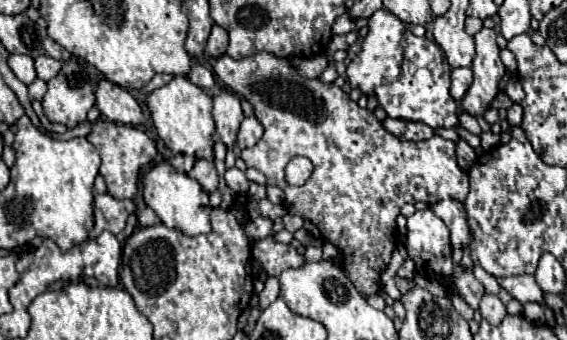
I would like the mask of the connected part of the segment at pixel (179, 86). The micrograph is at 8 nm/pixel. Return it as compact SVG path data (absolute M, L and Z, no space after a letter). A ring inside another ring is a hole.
M174 77L168 85L152 91L146 99L152 113L154 127L158 129L160 139L172 153L188 153L194 157L212 157L212 135L216 131L212 119L212 99L206 91L196 87L186 77Z

